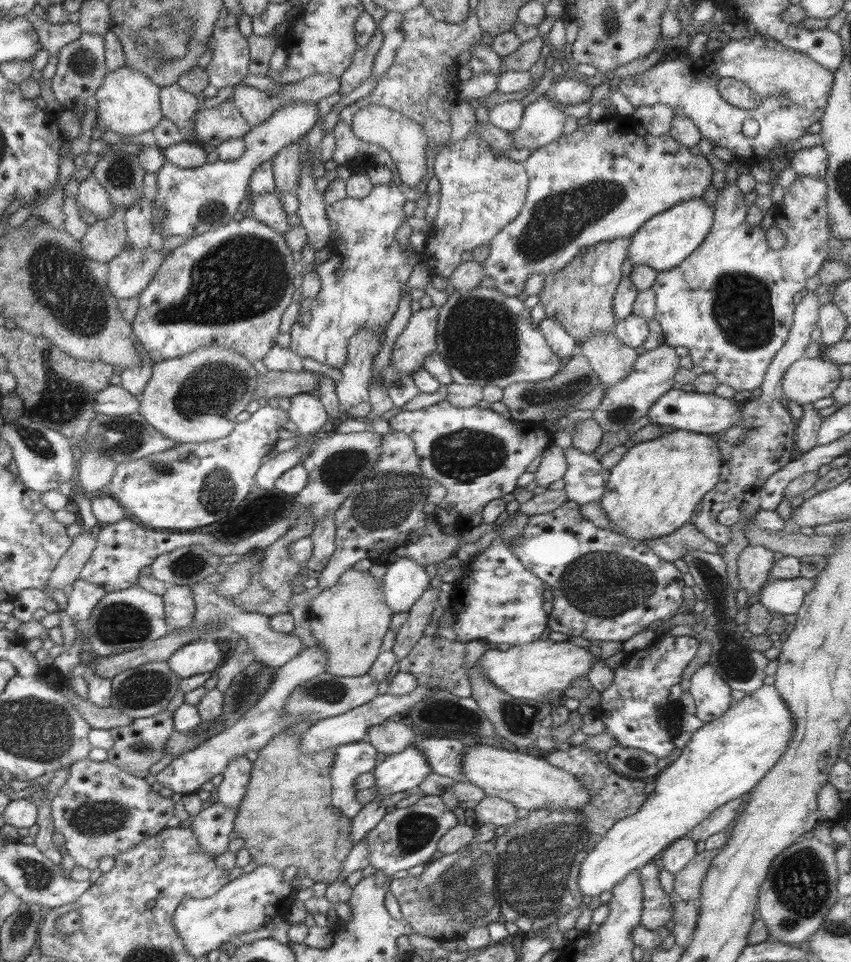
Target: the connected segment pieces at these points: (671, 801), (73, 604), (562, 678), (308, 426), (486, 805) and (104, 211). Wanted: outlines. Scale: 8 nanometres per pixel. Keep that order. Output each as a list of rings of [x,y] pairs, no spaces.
[[[761,685],[716,719],[703,721],[681,754],[654,781],[655,788],[631,816],[621,818],[586,854],[577,886],[585,896],[611,891],[631,870],[656,860],[674,840],[685,837],[719,806],[749,793],[767,774],[793,737],[792,718],[774,685]]]
[[[79,578],[72,582],[72,590],[66,598],[64,612],[76,622],[84,623],[89,618],[97,601],[106,593],[104,588]]]
[[[539,639],[529,644],[511,646],[505,651],[491,646],[475,663],[483,669],[486,680],[504,693],[518,699],[550,702],[561,698],[573,680],[586,677],[594,659],[597,660],[587,648],[568,640],[555,642]]]
[[[300,393],[290,399],[290,408],[286,414],[297,426],[298,434],[319,434],[327,429],[327,414],[315,397],[309,393]]]
[[[493,796],[484,798],[474,807],[470,813],[470,820],[474,824],[493,824],[495,827],[505,827],[516,822],[517,808],[513,804]]]
[[[90,173],[78,183],[78,193],[75,196],[83,214],[92,214],[96,221],[106,219],[114,210],[110,203],[107,191],[97,182],[94,173]]]

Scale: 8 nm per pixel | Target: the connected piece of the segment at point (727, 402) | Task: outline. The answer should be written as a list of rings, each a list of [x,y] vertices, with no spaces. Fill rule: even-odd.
[[[671,388],[649,408],[647,416],[650,423],[659,426],[667,425],[673,429],[715,436],[717,432],[723,432],[731,424],[737,424],[742,420],[741,406],[742,403],[736,403],[732,398],[721,398],[721,396],[715,396],[713,393],[683,392],[683,390]]]

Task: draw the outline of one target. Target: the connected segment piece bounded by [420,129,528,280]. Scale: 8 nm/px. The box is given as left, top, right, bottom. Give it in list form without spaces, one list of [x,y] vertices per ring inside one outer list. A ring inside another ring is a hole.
[[[470,129],[465,138],[443,145],[434,155],[434,176],[440,184],[439,204],[436,217],[425,234],[424,247],[420,253],[423,265],[431,276],[442,276],[448,280],[460,263],[461,253],[471,253],[476,246],[488,245],[491,239],[519,214],[526,201],[528,176],[522,163],[497,155],[489,149],[488,142],[485,142],[475,129]]]

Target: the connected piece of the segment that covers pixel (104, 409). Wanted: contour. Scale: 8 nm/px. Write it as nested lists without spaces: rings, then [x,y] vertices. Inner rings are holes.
[[[107,385],[95,397],[93,403],[95,414],[107,416],[128,416],[138,413],[139,401],[133,398],[121,385]]]

